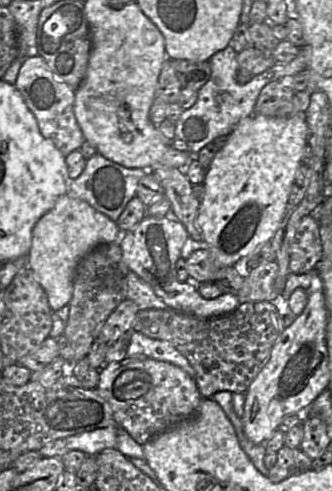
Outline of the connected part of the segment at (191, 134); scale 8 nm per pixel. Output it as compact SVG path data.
M307 46L300 48L299 55L289 63L275 63L265 72L253 76L252 80L240 85L236 76L239 71L237 54L232 47L214 54L210 59L211 76L207 83L198 90L196 103L189 109L184 110L175 123L175 139L172 148L177 151L189 152L196 156L206 145L213 143L221 136L229 135L241 119L253 115L255 105L261 90L273 81L284 76L295 76L308 68L309 49Z

